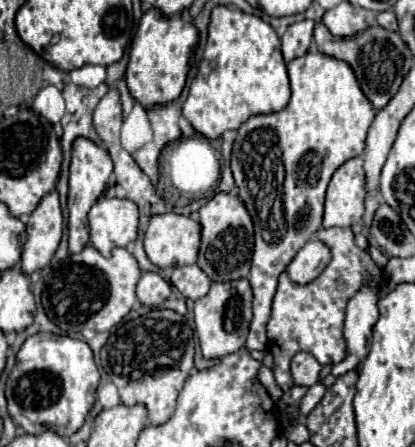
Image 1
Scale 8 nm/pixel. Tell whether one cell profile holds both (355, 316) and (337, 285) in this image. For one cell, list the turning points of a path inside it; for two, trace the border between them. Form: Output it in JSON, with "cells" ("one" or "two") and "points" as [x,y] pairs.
{"cells":"two","points":[[332,365],[340,364],[347,357],[347,343],[343,336],[345,304],[355,292],[358,292],[358,289],[362,288],[364,277],[367,275]]}

